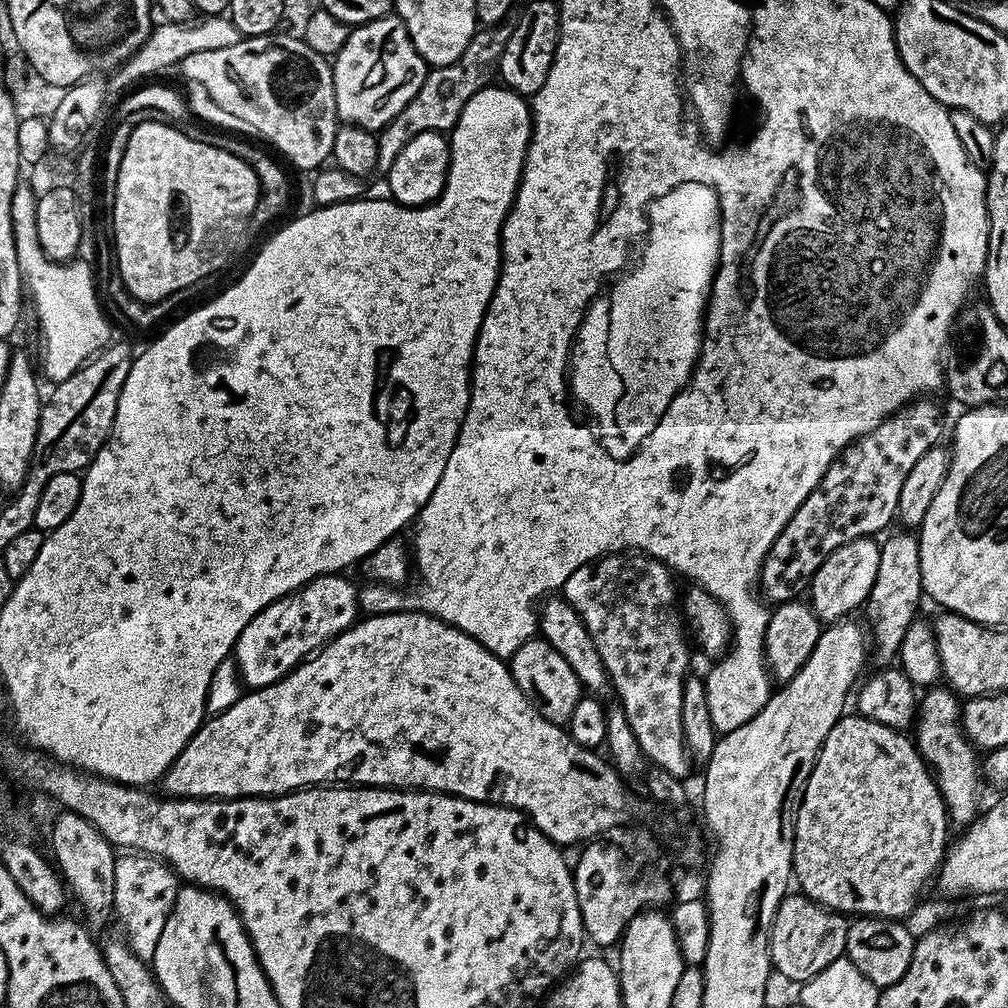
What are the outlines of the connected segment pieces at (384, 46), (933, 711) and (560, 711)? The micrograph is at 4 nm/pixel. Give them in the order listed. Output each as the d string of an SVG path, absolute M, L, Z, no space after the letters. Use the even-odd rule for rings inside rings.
M395 14L355 25L331 66L337 121L374 133L379 133L402 113L407 103L418 94L430 71L418 50L414 50L406 26Z
M936 686L923 693L914 721L914 743L923 759L930 765L934 779L948 809L948 818L953 825L967 826L981 811L980 784L982 772L978 767L977 749L964 736L960 726L962 704L955 692L944 686Z
M533 638L518 646L518 650L513 654L510 667L512 677L522 690L522 694L532 703L534 710L542 714L552 724L561 726L567 725L570 714L574 714L574 706L578 706L582 689L578 682L578 674L570 670L570 662L562 658L543 638Z

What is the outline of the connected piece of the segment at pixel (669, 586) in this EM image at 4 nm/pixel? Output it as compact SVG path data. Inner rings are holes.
M613 554L611 556L601 556L599 560L591 560L588 564L578 566L570 578L566 578L562 595L565 600L574 606L574 610L584 619L586 630L590 630L590 638L594 638L594 646L598 646L598 654L602 654L602 662L608 671L608 677L612 680L612 687L621 706L624 707L626 718L629 720L630 730L643 752L645 761L651 762L655 767L666 770L668 776L687 777L687 772L694 768L694 761L688 754L688 748L684 745L684 735L682 734L682 690L684 689L684 678L689 675L688 668L688 640L686 635L686 621L682 615L682 604L678 599L678 588L672 581L673 573L667 564L662 560L655 560L652 556L643 554Z

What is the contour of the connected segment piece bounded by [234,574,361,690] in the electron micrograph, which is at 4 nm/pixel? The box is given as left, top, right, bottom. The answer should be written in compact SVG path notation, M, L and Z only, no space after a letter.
M329 574L314 578L309 584L303 584L298 591L291 592L289 596L270 602L270 606L266 606L261 612L254 614L250 622L246 622L242 634L238 634L234 649L234 663L245 689L265 688L278 682L287 672L304 663L309 656L319 652L335 636L356 623L361 615L360 600L356 597L355 586L346 577L344 574Z

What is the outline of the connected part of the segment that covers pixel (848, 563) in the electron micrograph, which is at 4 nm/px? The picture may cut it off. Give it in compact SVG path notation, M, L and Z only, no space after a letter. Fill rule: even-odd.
M863 536L854 542L846 542L846 546L838 546L820 569L814 574L810 585L810 603L812 612L821 622L839 622L851 617L856 607L867 601L870 590L874 586L874 578L878 578L878 558L880 544L875 539Z

